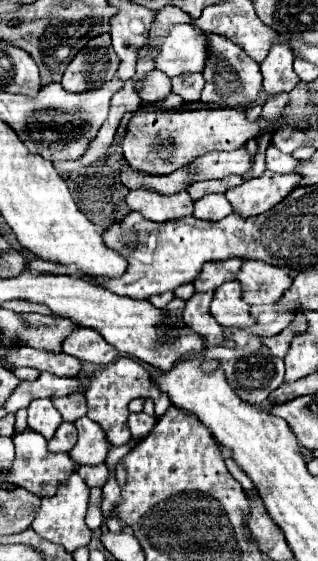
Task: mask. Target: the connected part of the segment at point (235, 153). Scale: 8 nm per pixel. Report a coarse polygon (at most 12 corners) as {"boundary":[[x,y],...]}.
{"boundary":[[246,148],[208,152],[192,166],[192,180],[244,176],[252,168]]}

